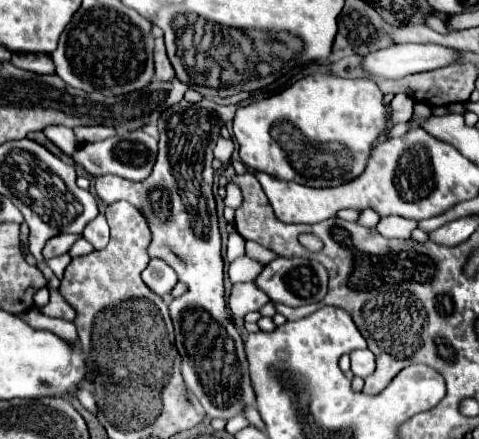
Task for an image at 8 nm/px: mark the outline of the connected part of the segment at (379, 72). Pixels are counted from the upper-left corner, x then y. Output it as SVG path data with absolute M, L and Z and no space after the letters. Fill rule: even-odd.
M398 44L364 58L364 68L382 78L402 78L416 72L438 70L458 62L460 50L440 44Z

